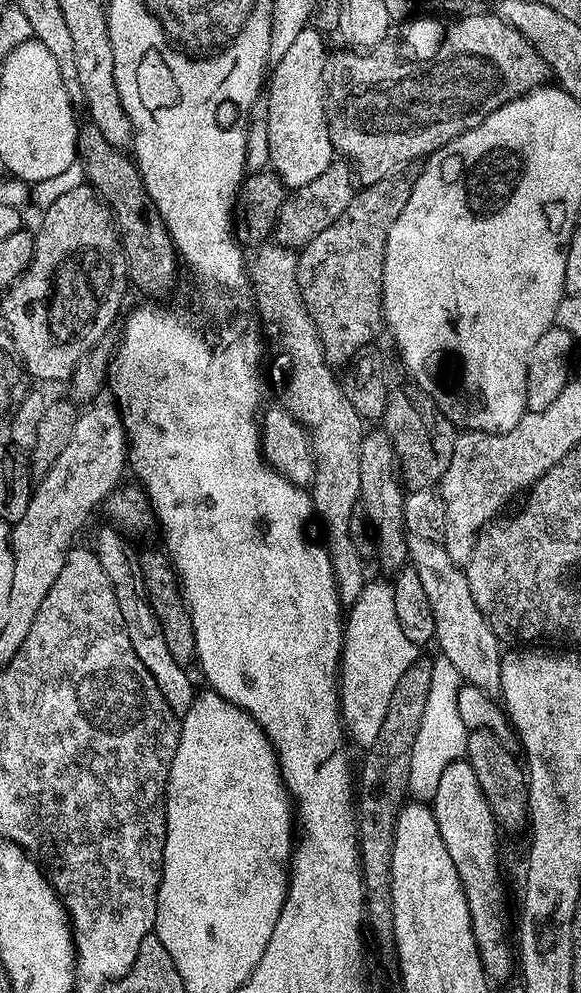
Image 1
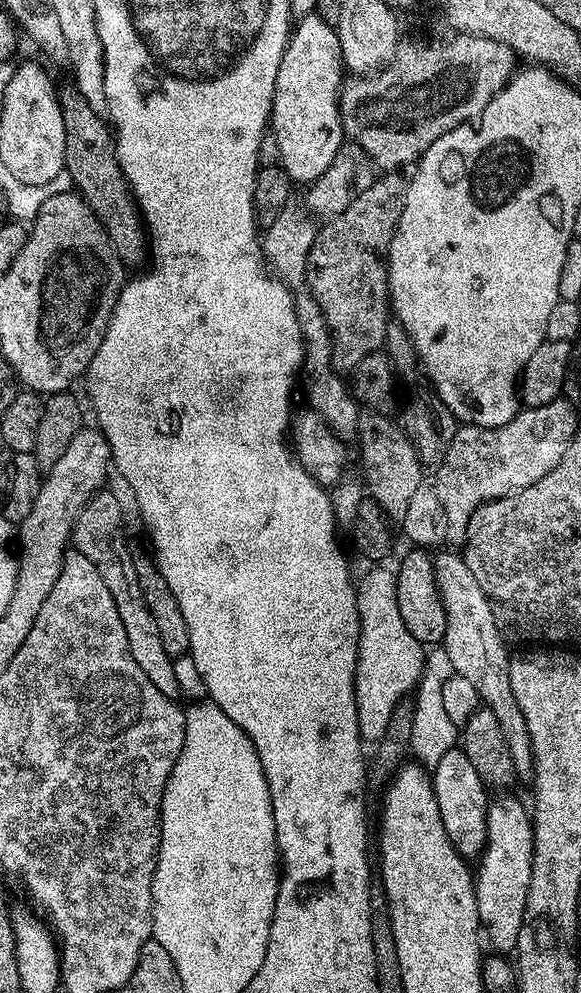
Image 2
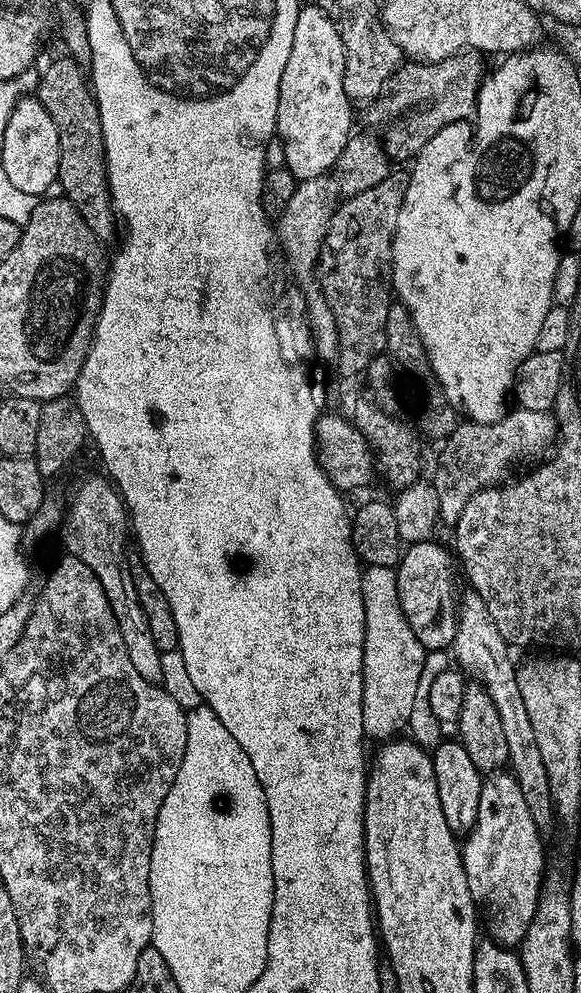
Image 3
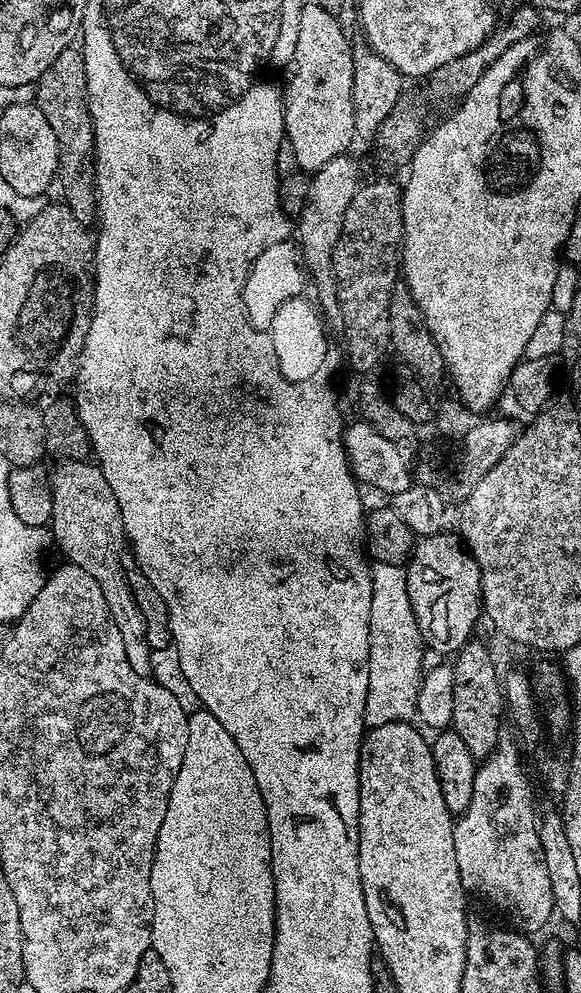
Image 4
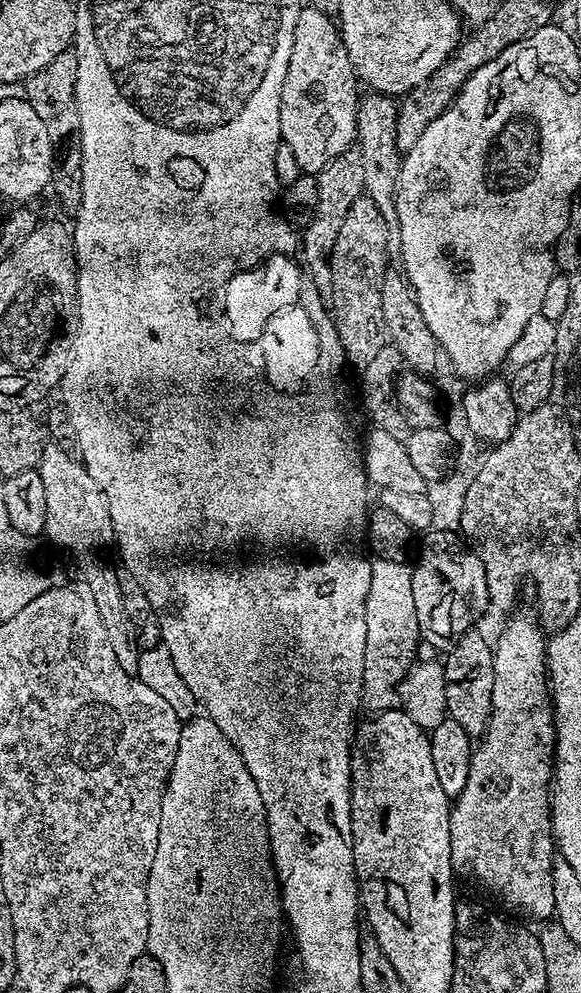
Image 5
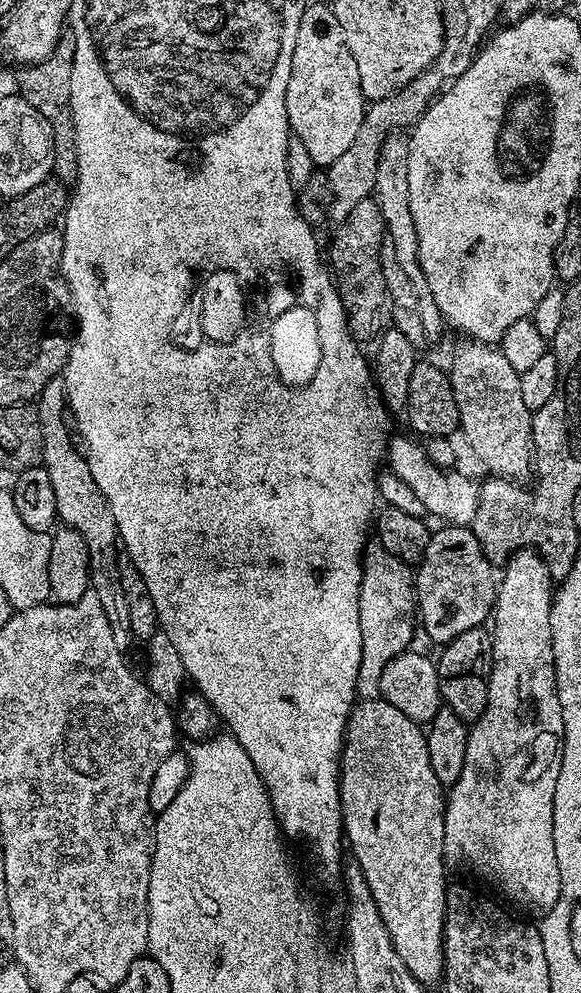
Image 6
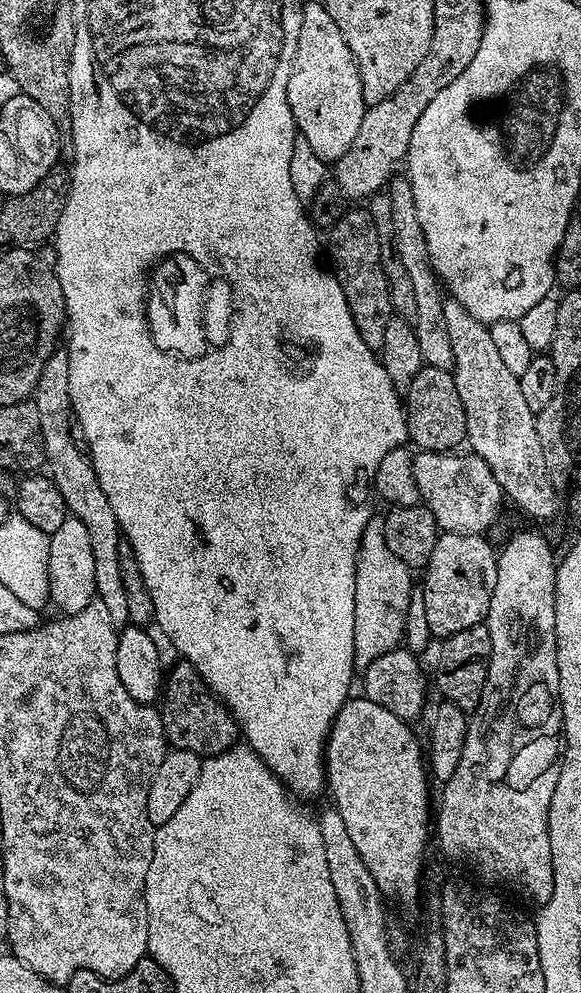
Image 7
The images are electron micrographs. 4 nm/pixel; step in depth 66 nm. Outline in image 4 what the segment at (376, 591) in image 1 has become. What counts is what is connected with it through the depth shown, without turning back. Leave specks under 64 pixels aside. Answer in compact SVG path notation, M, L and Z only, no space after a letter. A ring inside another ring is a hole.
M373 563L372 569L372 597L370 598L370 686L366 690L366 714L364 722L368 728L377 728L378 726L386 726L390 722L412 722L417 719L418 713L418 694L420 693L420 681L422 673L425 671L422 662L422 654L426 647L422 634L418 630L418 622L414 614L414 606L410 606L410 594L406 590L406 571L399 564L378 564Z

